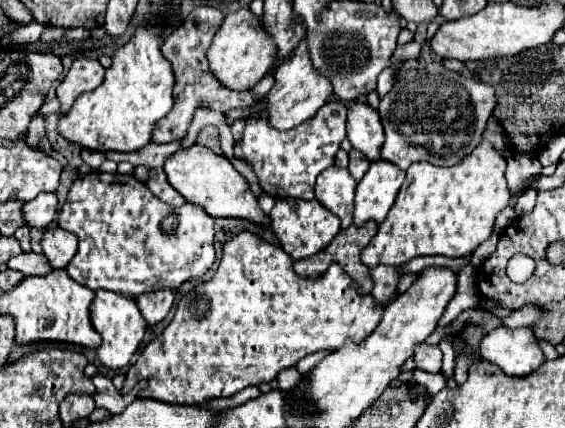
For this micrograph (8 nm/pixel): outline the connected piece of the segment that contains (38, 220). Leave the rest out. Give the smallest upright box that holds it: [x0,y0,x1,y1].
[22,193,56,227]

